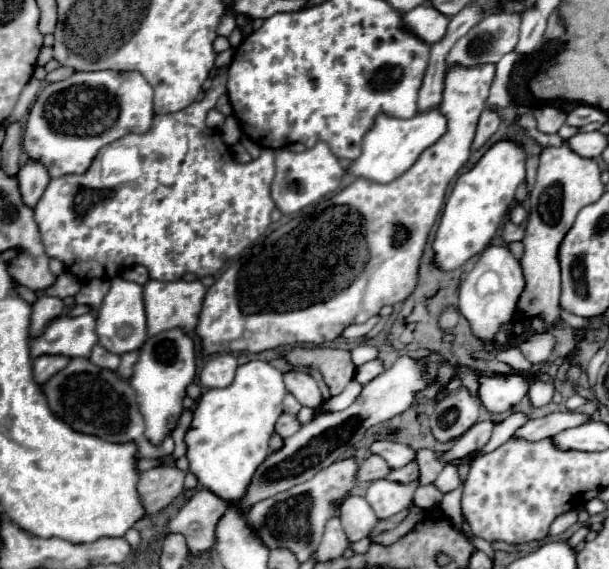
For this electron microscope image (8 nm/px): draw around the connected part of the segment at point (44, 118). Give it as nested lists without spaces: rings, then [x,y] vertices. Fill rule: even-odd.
[[[107,69],[107,71],[93,71],[93,73],[77,71],[77,73],[73,73],[67,81],[49,83],[49,85],[41,91],[41,95],[37,97],[37,101],[35,101],[33,107],[31,107],[31,123],[29,123],[29,119],[27,119],[27,129],[25,129],[25,137],[23,137],[23,147],[25,147],[27,155],[29,155],[29,159],[33,159],[33,161],[37,161],[37,163],[43,163],[53,179],[63,177],[63,175],[81,175],[81,173],[85,173],[85,171],[89,169],[91,161],[95,159],[95,155],[97,155],[97,151],[99,151],[101,147],[113,143],[115,139],[121,139],[121,137],[127,135],[127,133],[145,133],[145,131],[151,127],[151,121],[153,121],[153,89],[151,89],[151,85],[145,81],[145,77],[139,75],[139,71],[111,71],[111,69]]]

